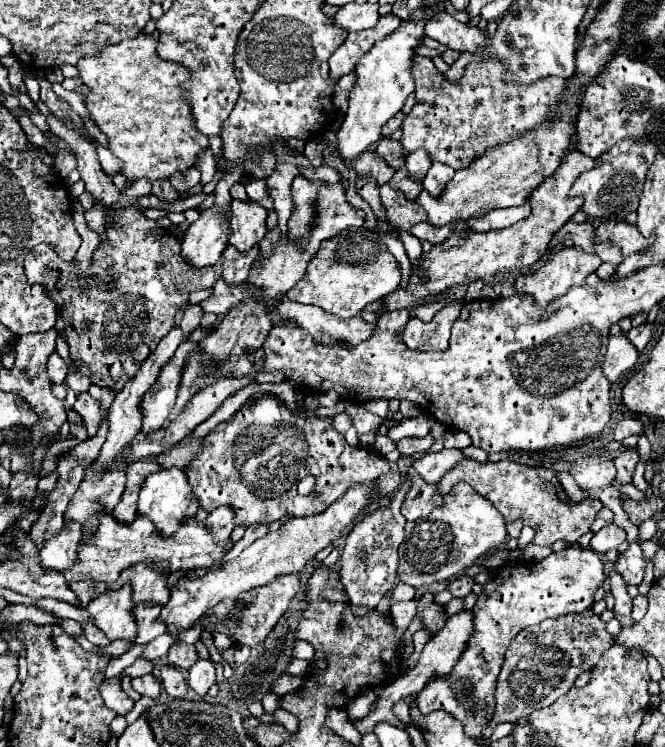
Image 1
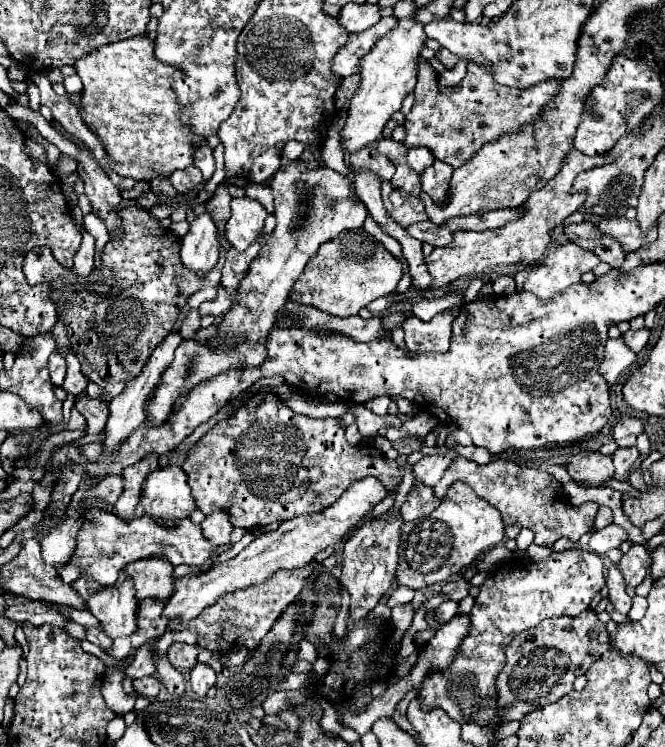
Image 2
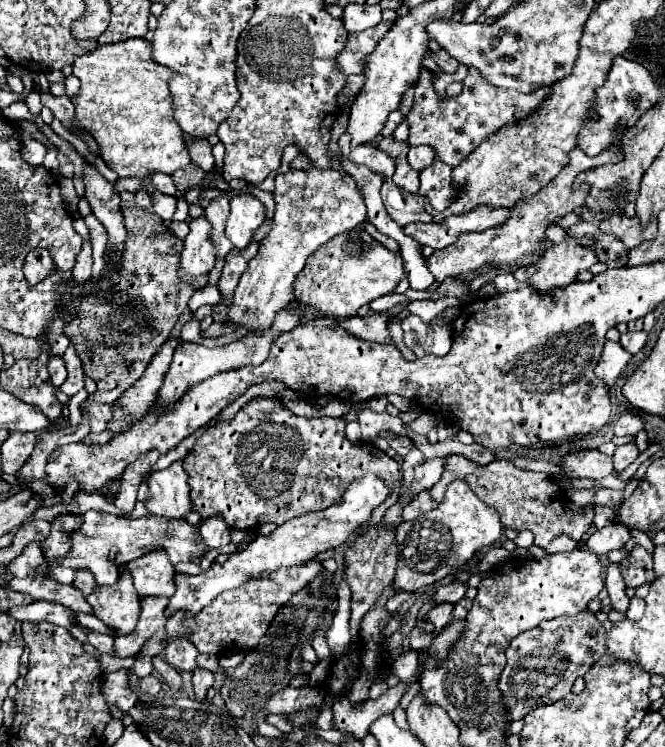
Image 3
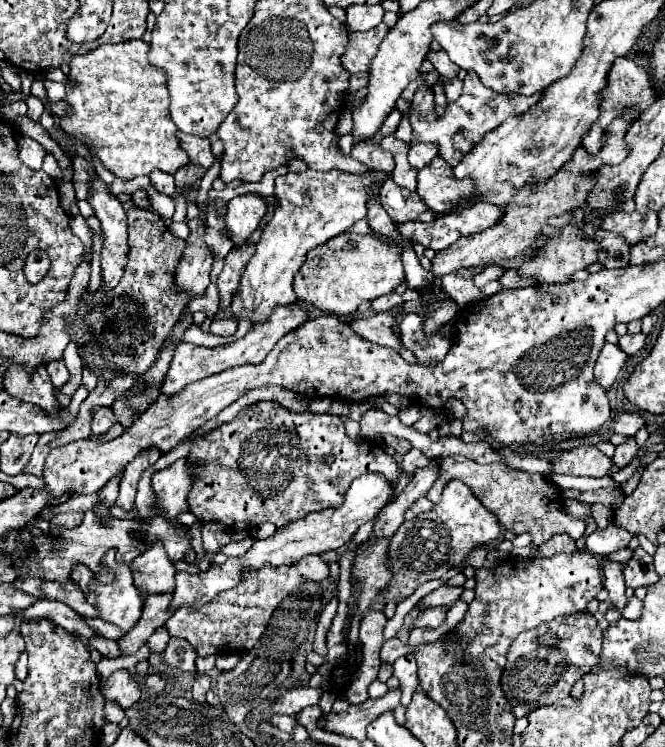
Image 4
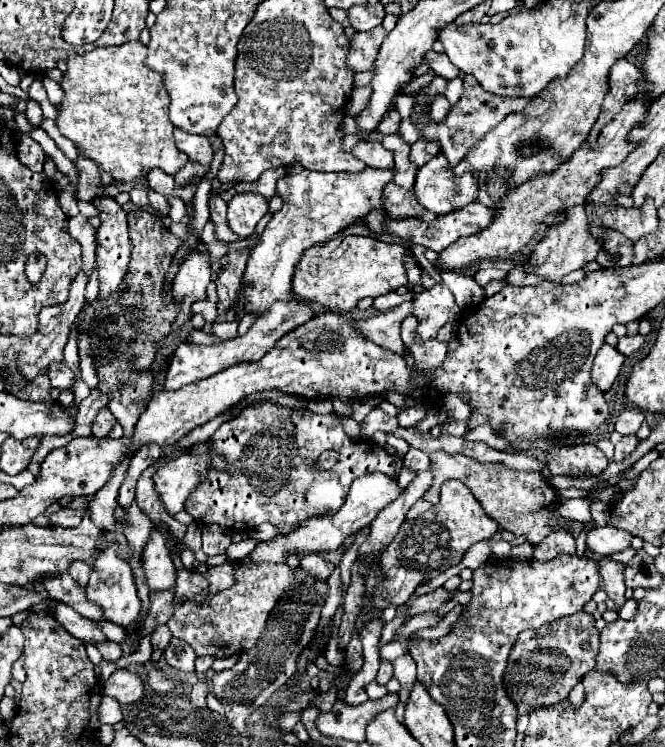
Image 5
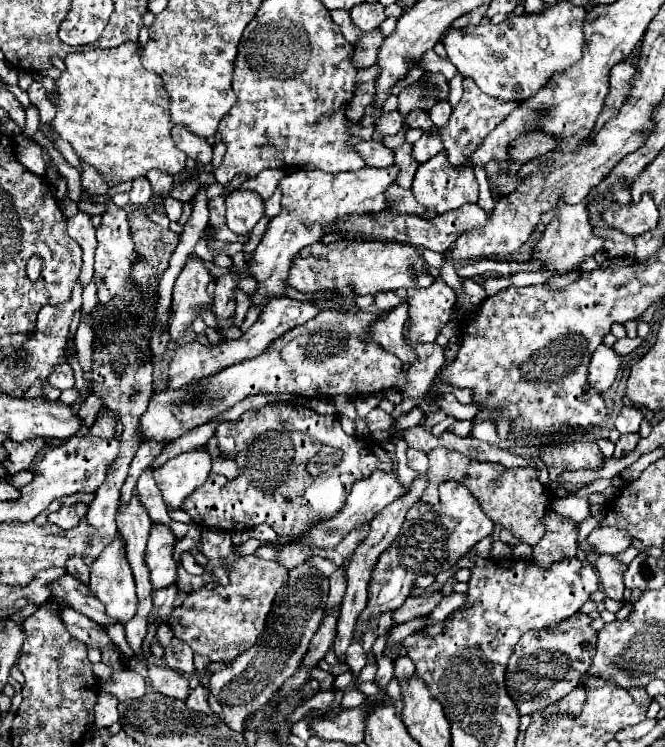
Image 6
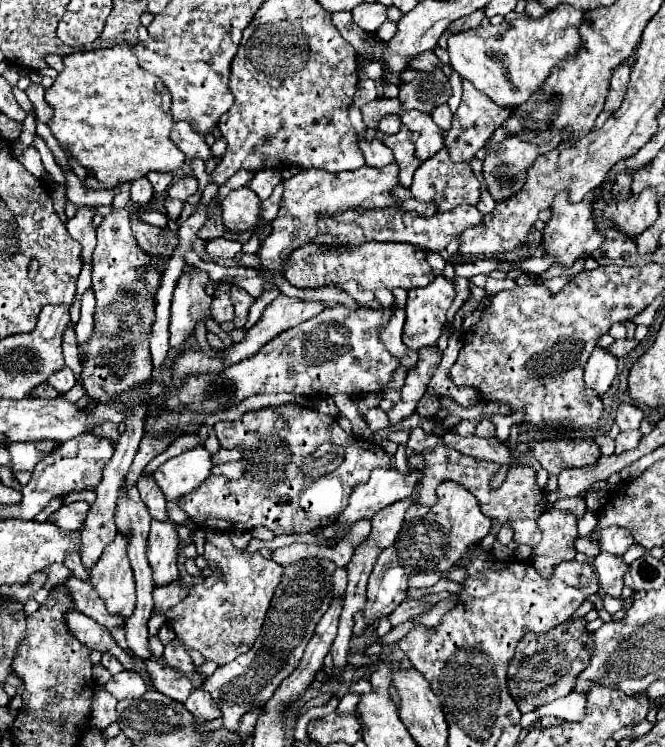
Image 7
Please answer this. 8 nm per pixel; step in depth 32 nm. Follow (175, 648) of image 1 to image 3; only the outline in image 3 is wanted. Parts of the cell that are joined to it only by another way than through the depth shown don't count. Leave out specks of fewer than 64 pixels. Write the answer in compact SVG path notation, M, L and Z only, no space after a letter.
M170 640L164 650L164 660L174 666L176 670L188 670L192 672L196 668L196 648L192 648L192 642L188 640Z

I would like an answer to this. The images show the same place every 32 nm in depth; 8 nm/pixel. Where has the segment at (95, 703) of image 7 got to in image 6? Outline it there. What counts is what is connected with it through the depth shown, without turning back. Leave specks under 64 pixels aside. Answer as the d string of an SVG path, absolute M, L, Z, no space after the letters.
M98 692L97 702L94 708L96 726L109 727L112 723L118 722L120 714L118 712L118 700L114 696L108 696L106 692Z

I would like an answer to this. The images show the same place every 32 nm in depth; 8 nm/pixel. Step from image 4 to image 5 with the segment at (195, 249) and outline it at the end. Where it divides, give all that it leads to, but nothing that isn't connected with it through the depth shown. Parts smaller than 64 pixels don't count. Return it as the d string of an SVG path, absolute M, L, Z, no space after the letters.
M192 250L188 260L184 260L184 268L180 268L174 282L174 300L180 304L178 316L172 322L172 332L178 332L186 322L192 320L192 304L198 300L206 300L206 286L210 284L210 258Z

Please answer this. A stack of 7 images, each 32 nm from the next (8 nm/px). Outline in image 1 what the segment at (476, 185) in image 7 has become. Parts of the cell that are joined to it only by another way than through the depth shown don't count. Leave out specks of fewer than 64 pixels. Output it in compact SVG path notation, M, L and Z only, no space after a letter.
M434 162L430 166L430 170L426 172L424 180L422 180L422 188L432 196L432 198L440 198L444 194L446 184L452 180L452 172L454 168L442 164L442 162Z

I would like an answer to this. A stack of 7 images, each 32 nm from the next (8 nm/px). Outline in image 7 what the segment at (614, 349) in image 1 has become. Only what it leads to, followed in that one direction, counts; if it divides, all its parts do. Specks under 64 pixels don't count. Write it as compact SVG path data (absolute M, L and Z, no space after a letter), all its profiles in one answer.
M596 348L584 366L586 386L592 388L598 396L602 396L616 376L616 364L618 358L608 354L604 348Z

